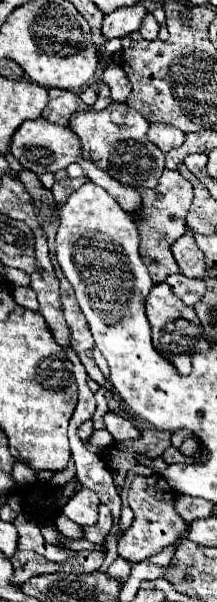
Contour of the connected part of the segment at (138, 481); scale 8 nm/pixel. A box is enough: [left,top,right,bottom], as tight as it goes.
[118,476,188,562]

